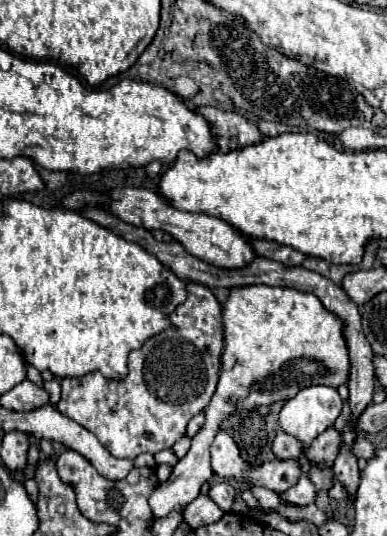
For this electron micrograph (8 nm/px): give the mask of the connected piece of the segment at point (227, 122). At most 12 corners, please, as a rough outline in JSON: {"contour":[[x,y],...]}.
{"contour":[[197,108],[211,122],[219,150],[255,146],[265,138],[237,112]]}

